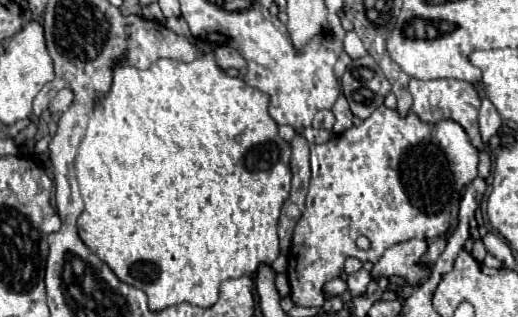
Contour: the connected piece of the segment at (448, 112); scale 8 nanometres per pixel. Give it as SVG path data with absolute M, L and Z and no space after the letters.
M411 79L409 81L409 93L413 95L413 113L419 115L419 119L427 121L427 123L437 123L439 119L453 119L457 121L467 135L471 137L471 143L479 149L479 175L485 179L489 175L491 169L491 159L489 153L483 147L481 141L481 133L479 133L479 125L477 125L477 117L479 117L479 105L481 99L477 95L477 89L467 83L467 81L457 81L457 79L433 79L433 81L421 81L421 79Z

